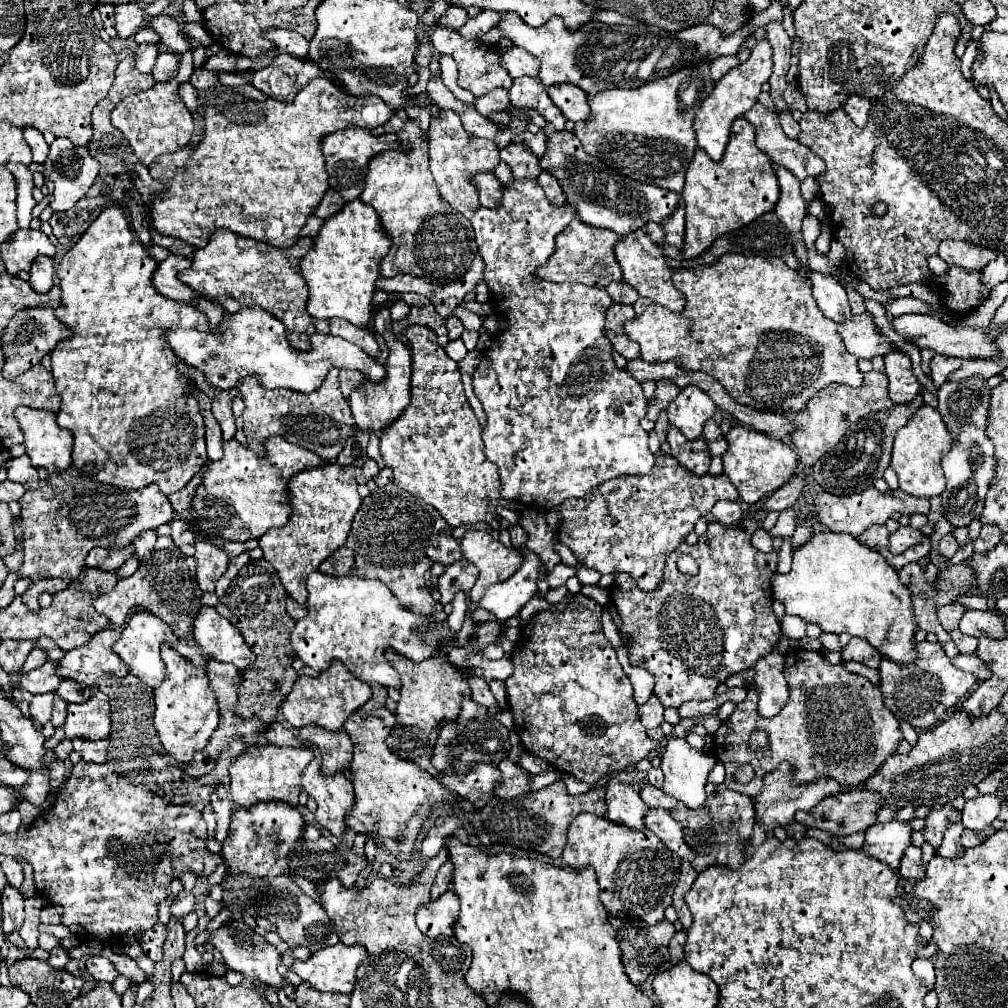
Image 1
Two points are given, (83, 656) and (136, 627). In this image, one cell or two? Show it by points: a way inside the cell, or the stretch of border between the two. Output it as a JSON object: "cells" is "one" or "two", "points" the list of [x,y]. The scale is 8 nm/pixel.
{"cells":"two","points":[[121,631],[121,637],[114,643],[112,651],[126,663],[130,668],[131,674]]}

